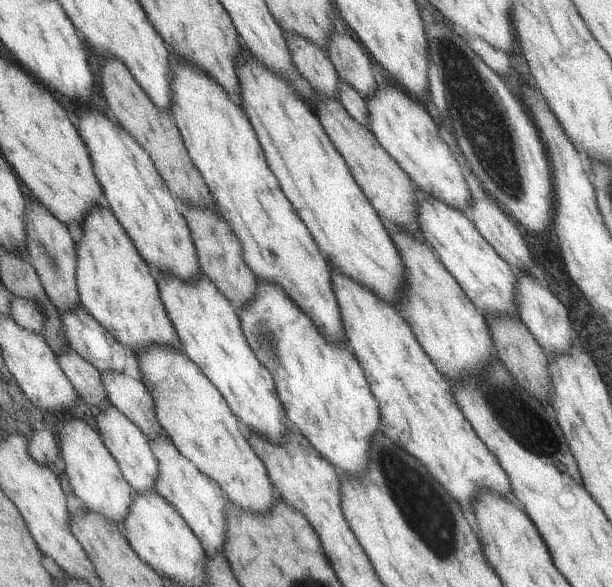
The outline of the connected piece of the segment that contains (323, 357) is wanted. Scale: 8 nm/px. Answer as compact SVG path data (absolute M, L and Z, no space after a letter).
M257 280L253 297L236 310L248 346L272 375L277 397L291 430L303 434L340 474L361 475L367 469L369 440L380 429L379 404L372 396L362 367L346 341L337 343L327 339L282 287L273 282Z

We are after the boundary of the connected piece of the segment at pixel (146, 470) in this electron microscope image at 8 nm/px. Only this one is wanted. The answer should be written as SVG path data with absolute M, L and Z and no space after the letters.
M106 405L91 410L99 435L120 467L125 481L133 488L134 492L155 491L155 478L157 473L157 460L149 445L149 438L131 420L128 420L114 405Z

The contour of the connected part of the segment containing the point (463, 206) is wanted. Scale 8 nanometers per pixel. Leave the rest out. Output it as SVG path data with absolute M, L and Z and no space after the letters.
M390 83L376 87L365 98L365 103L369 129L380 146L410 177L415 188L466 212L472 200L470 188L446 142L438 135L436 122L430 118L424 106L400 86Z

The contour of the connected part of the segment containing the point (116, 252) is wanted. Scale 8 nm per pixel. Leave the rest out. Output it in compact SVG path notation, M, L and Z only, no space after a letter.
M106 203L94 205L81 222L81 228L82 240L80 243L75 243L77 254L75 275L79 302L88 314L104 326L119 343L136 355L152 345L170 345L178 349L180 342L161 301L156 273L140 256L134 243Z

